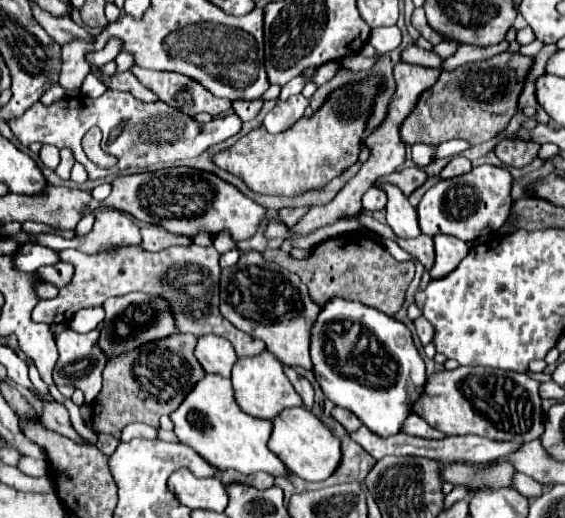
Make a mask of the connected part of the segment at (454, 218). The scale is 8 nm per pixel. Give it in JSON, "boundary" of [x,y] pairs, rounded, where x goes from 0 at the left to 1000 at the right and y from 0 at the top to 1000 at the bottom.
{"boundary":[[[867,317],[846,320],[835,332],[796,347],[779,347],[750,375],[750,382],[736,402],[747,452],[758,456],[789,452],[821,467],[839,467],[842,459],[874,452],[881,440],[888,440],[896,417],[903,413],[906,402],[903,359],[906,359],[903,332]]]}

